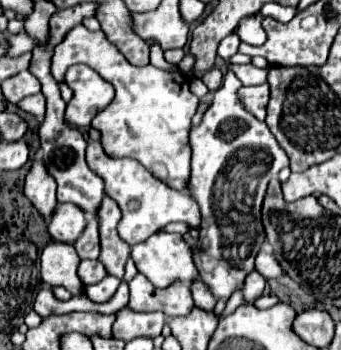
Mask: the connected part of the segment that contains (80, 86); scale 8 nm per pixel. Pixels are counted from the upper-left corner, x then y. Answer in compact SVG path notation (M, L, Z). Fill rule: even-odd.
M84 63L72 65L64 81L74 91L72 101L66 105L66 123L72 127L88 127L94 115L114 99L114 87Z

